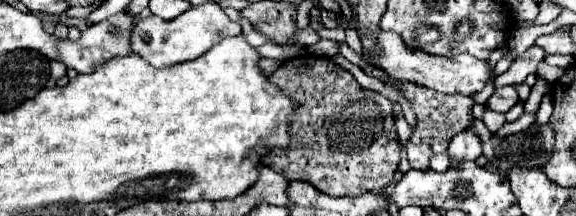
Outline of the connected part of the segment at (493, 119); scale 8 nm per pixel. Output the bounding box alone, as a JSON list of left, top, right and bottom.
[482,109,506,132]

